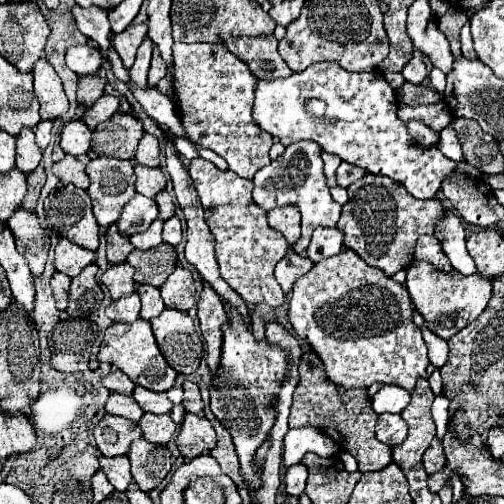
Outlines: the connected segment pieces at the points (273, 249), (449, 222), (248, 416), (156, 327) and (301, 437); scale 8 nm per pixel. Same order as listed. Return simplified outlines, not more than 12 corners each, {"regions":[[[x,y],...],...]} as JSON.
{"regions":[[[192,160],[222,278],[248,304],[282,306],[290,244],[252,180]],[[452,210],[436,222],[436,236],[452,266],[474,274],[464,226]],[[234,308],[210,410],[230,432],[248,494],[288,358]],[[166,308],[150,324],[166,362],[196,372],[204,348],[192,318]],[[312,426],[288,430],[284,438],[284,468],[314,452],[328,458],[338,446]]]}

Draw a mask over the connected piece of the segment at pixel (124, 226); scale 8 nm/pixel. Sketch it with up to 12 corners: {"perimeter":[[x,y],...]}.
{"perimeter":[[136,194],[118,218],[118,232],[144,232],[158,218],[152,198]]}

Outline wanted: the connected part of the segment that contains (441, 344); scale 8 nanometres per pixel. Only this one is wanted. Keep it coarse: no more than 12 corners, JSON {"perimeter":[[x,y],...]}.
{"perimeter":[[422,328],[430,362],[436,368],[448,358],[446,340]]}

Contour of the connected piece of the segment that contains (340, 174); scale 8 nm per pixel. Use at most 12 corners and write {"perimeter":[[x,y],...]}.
{"perimeter":[[340,164],[336,172],[338,186],[348,188],[360,180],[356,166]]}

